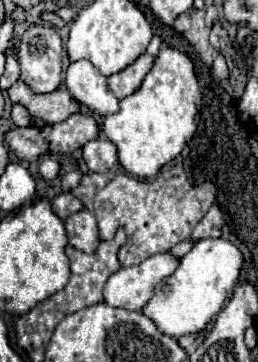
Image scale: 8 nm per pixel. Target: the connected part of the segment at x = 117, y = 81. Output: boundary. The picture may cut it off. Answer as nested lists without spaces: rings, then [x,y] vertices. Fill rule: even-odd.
[[[142,54],[134,64],[124,68],[122,72],[108,78],[110,90],[116,94],[116,98],[126,98],[128,94],[134,94],[140,88],[140,82],[144,80],[144,74],[152,70],[152,62],[156,58],[150,54]]]

